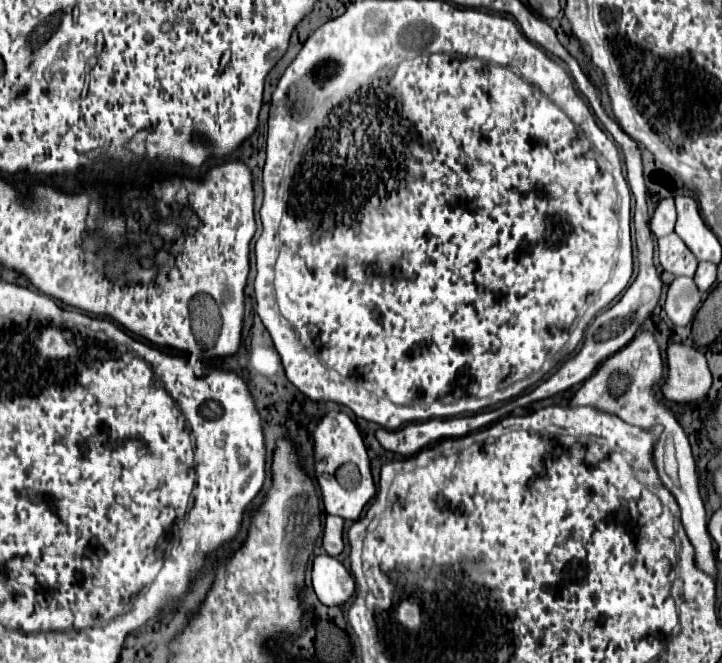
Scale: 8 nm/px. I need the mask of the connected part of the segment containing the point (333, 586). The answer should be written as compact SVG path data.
M329 554L315 556L311 568L311 582L317 598L325 606L341 606L355 592L355 582L345 566Z

